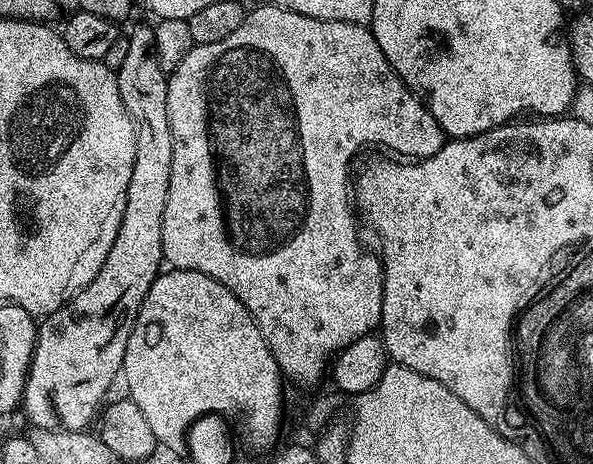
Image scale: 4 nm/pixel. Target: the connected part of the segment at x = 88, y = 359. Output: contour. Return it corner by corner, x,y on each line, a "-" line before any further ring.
148,25
138,26
128,34
128,56
116,72
120,96
126,110
138,128
136,164
132,168
132,180
128,184
128,196
122,223
112,252
104,260
97,276
80,293
71,298
56,312
45,315
38,326
38,339
34,345
34,355
30,361
30,371
26,377
26,387
22,393
21,409
26,409
26,418
31,427
40,430
80,430
95,421
102,397
110,390
114,377
122,374
124,352
128,348
130,333
142,306
148,288
158,277
164,266
162,256
162,225
164,224
164,204
168,200
168,180
172,168
172,128
168,120
168,81
167,71
162,69
154,47
154,32

